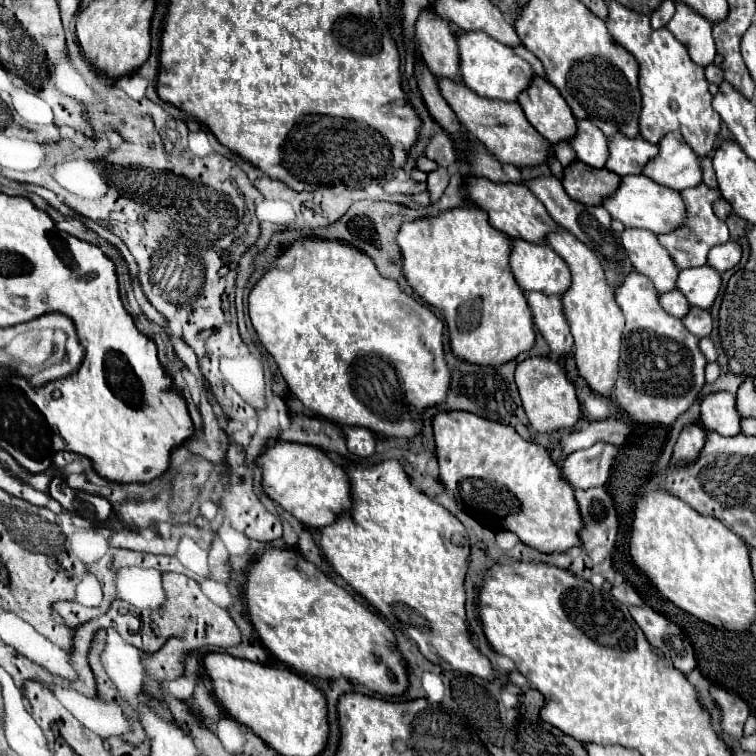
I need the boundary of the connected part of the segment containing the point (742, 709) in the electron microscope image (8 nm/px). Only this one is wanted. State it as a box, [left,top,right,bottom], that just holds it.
[711,686,749,738]

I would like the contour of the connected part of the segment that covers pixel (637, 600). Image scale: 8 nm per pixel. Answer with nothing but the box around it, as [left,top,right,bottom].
[611,582,644,606]

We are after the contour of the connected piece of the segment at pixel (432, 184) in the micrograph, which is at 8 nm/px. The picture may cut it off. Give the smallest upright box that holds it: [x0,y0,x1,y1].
[427,168,449,202]

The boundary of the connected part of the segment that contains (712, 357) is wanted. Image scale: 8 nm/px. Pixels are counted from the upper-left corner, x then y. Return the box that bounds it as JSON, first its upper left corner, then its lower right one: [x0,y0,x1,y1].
[699,338,717,362]

